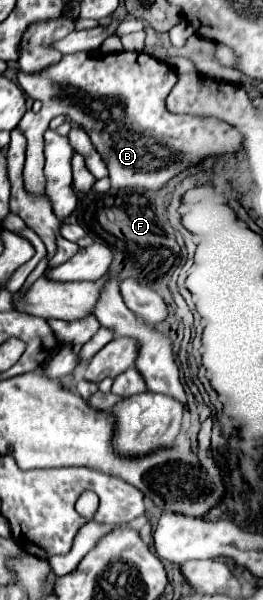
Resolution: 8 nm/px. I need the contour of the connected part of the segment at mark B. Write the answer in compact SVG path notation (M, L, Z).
M88 53L64 55L60 63L42 71L42 75L18 73L18 85L30 97L42 97L42 109L37 113L26 111L16 129L26 137L26 163L24 163L24 183L32 195L44 195L44 131L56 115L68 115L72 123L82 125L90 135L96 151L102 155L114 189L140 187L150 191L160 191L172 177L186 171L190 165L198 165L206 157L230 155L242 151L244 135L218 119L198 119L194 115L174 115L166 109L166 95L178 81L176 71L146 53L106 53L106 57L88 57Z

